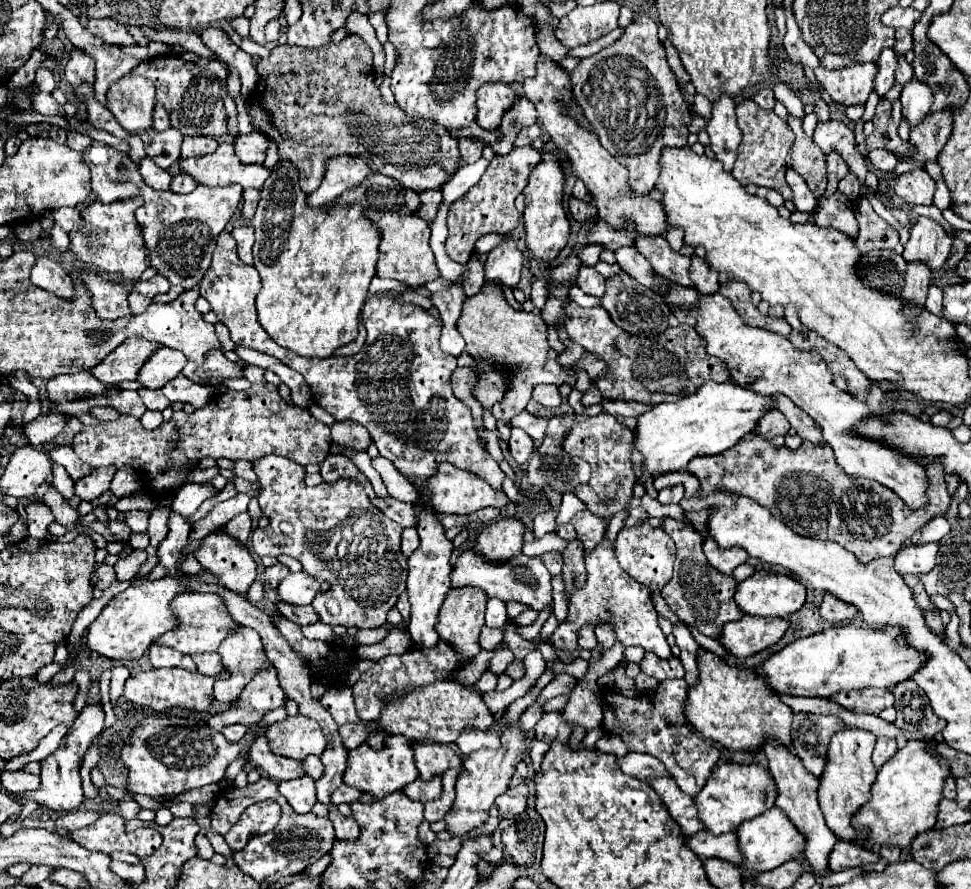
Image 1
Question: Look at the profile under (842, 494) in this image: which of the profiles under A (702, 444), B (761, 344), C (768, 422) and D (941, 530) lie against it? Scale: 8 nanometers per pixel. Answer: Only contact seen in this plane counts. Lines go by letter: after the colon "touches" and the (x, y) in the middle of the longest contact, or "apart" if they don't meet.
A: touches (719, 453)
B: touches (888, 487)
C: touches (760, 436)
D: touches (927, 523)

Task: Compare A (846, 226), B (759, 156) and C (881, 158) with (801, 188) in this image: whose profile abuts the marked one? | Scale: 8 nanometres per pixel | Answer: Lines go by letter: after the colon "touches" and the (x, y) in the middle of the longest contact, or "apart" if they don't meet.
A: touches (815, 206)
B: touches (788, 184)
C: apart

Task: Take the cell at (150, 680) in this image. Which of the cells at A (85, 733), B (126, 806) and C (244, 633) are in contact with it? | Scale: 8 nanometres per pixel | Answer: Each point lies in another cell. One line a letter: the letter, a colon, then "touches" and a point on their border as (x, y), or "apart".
A: apart
B: apart
C: touches (213, 687)

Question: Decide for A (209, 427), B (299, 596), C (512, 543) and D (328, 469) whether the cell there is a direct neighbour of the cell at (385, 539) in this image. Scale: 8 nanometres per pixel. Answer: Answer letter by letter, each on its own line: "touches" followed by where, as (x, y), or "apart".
A: touches (281, 455)
B: touches (319, 582)
C: apart
D: touches (350, 479)

